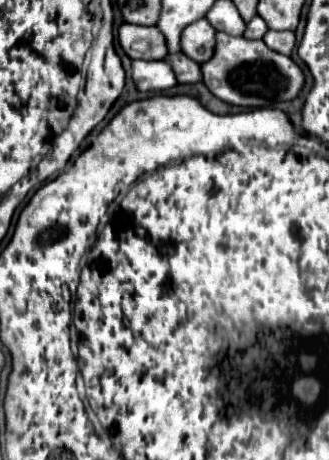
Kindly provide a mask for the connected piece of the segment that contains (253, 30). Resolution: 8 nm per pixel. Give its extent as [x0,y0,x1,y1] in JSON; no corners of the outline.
[245,16,269,40]

